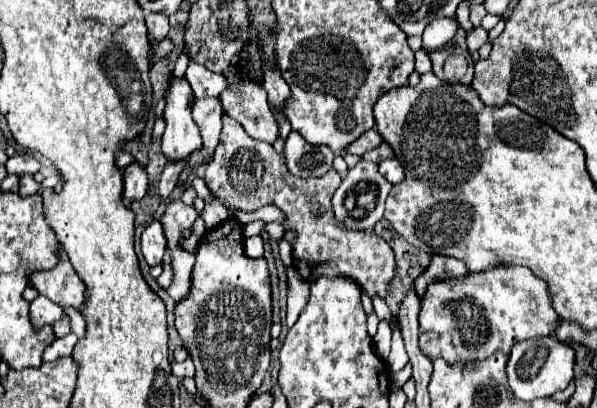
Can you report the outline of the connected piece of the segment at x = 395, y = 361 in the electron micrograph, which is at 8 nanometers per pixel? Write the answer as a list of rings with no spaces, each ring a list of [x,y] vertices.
[[[393,316],[393,340],[391,340],[391,354],[389,354],[389,358],[387,358],[387,366],[389,366],[391,372],[397,372],[397,370],[401,370],[407,362],[409,362],[409,358],[407,358],[407,352],[405,352],[405,346],[403,346],[401,330],[399,330],[397,318]]]

